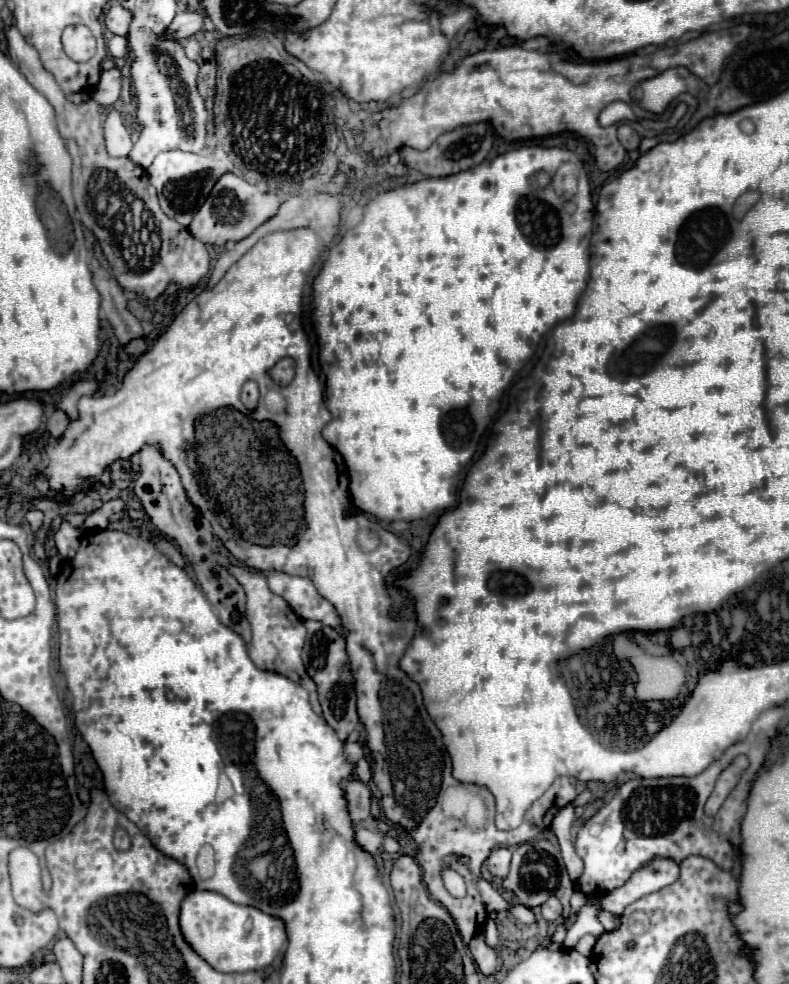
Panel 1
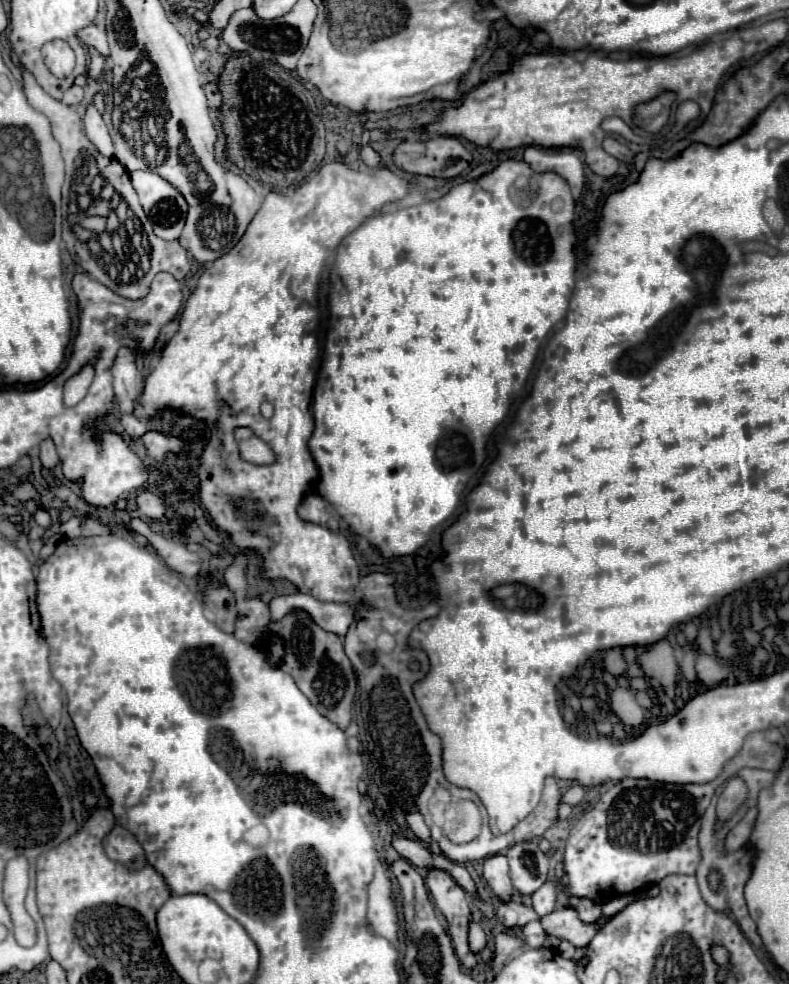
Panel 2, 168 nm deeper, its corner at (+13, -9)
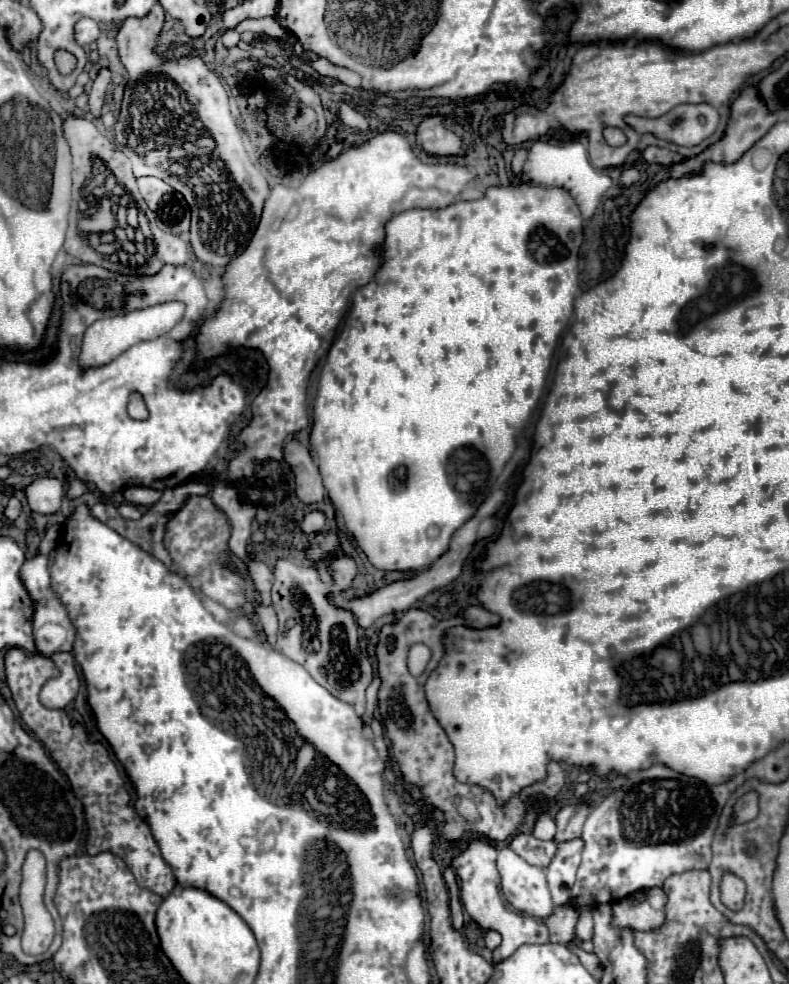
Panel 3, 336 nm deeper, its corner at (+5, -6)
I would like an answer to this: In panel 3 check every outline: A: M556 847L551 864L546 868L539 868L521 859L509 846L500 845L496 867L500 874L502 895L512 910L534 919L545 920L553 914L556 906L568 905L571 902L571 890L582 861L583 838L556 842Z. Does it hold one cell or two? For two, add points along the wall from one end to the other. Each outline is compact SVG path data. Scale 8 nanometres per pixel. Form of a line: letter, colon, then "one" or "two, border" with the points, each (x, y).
A: two, border (544, 868), (548, 890), (552, 903), (555, 906)

